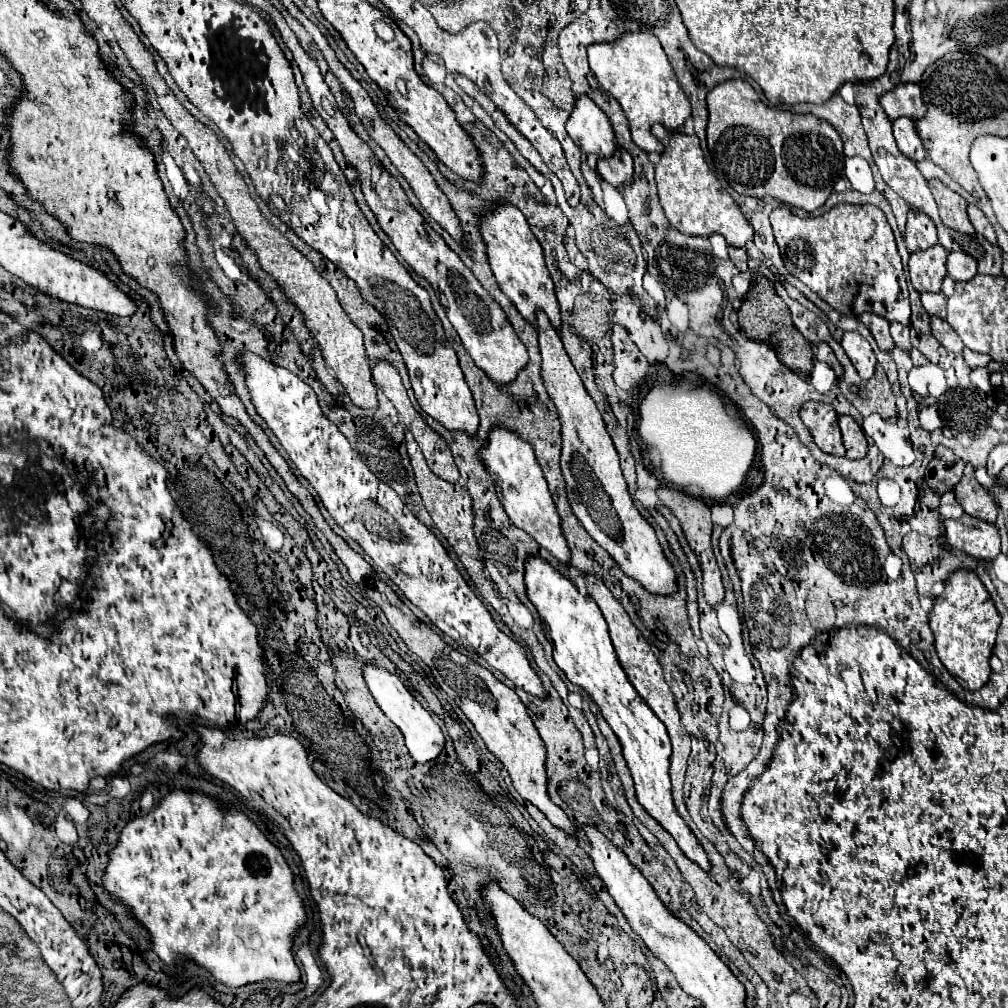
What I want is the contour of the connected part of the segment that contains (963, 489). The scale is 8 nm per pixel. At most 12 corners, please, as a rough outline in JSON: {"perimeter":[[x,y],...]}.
{"perimeter":[[974,477],[954,487],[968,515],[996,523],[996,503]]}

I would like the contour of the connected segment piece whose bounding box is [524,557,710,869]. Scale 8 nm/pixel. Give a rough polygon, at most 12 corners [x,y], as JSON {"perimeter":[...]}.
{"perimeter":[[540,557],[526,595],[554,661],[616,733],[640,805],[710,863],[672,803],[666,727],[592,597]]}

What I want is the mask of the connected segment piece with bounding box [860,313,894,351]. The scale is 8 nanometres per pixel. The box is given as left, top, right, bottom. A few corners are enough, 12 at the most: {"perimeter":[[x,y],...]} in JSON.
{"perimeter":[[872,313],[860,321],[870,329],[882,351],[892,351],[888,321]]}

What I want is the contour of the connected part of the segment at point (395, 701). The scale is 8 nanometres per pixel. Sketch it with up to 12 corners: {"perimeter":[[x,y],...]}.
{"perimeter":[[362,665],[376,705],[416,763],[436,759],[444,733],[394,673]]}

